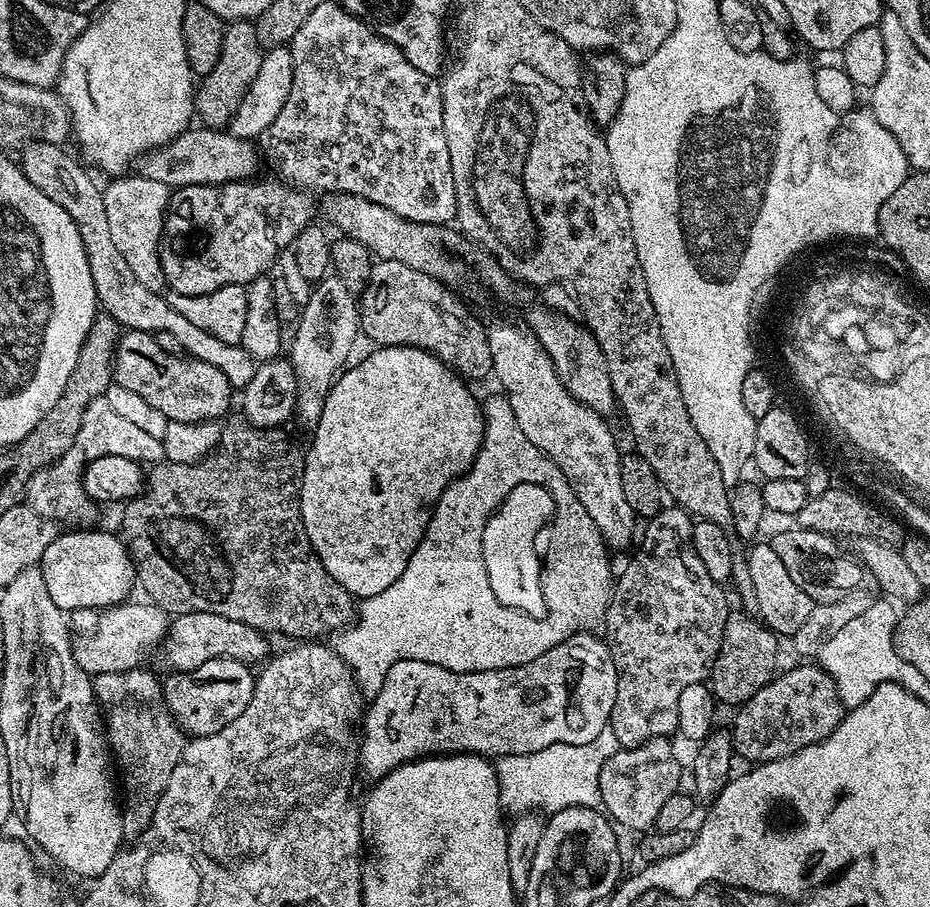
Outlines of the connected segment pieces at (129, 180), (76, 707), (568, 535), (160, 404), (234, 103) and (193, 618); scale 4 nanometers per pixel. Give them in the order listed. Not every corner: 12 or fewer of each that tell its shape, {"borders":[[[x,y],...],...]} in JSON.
{"borders":[[[143,174],[103,189],[126,266],[150,291],[166,281],[160,250],[170,189]],[[77,664],[32,720],[26,829],[80,876],[121,847],[110,748]],[[507,399],[339,654],[531,665],[614,572]],[[127,331],[113,381],[169,422],[219,421],[234,389],[218,366]],[[251,23],[225,31],[224,54],[194,106],[210,129],[231,125],[265,58]],[[182,612],[162,641],[169,669],[269,655],[259,628]]]}

